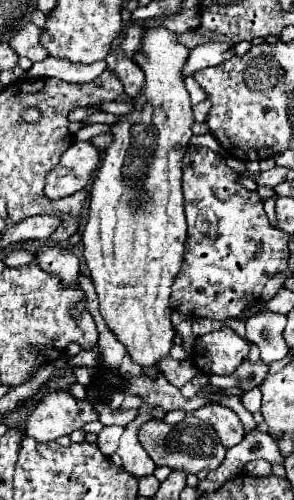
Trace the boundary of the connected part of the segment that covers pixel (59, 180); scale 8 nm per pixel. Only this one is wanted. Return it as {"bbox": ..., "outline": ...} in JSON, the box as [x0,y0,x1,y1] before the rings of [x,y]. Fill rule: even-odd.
{"bbox":[44,141,102,199],"outline":[[[90,141],[72,143],[68,153],[64,153],[64,157],[60,159],[60,165],[56,165],[56,169],[48,173],[44,187],[46,195],[52,199],[60,199],[86,187],[100,165],[100,157],[102,153],[94,143]]]}

